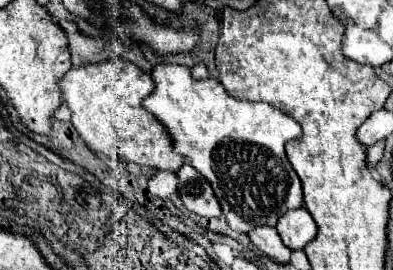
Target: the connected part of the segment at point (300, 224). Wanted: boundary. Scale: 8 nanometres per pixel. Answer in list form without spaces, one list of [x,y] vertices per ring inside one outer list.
[[[305,208],[287,210],[277,220],[277,232],[285,246],[289,246],[291,250],[301,250],[315,236],[315,222]]]

